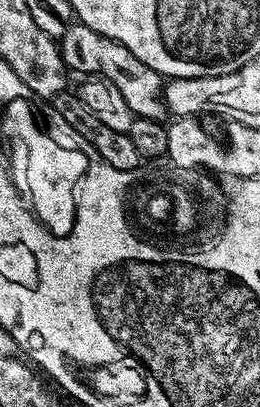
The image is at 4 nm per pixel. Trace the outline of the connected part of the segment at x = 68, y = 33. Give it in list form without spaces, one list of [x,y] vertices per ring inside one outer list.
[[[78,21],[67,26],[58,44],[59,51],[63,54],[63,63],[68,69],[72,72],[80,71],[83,75],[100,75],[105,82],[112,83],[116,93],[123,98],[124,105],[132,111],[132,116],[162,120],[168,114],[167,105],[163,101],[164,76],[133,57],[133,53],[129,53],[125,45],[97,33],[97,29],[89,29],[89,25]]]

